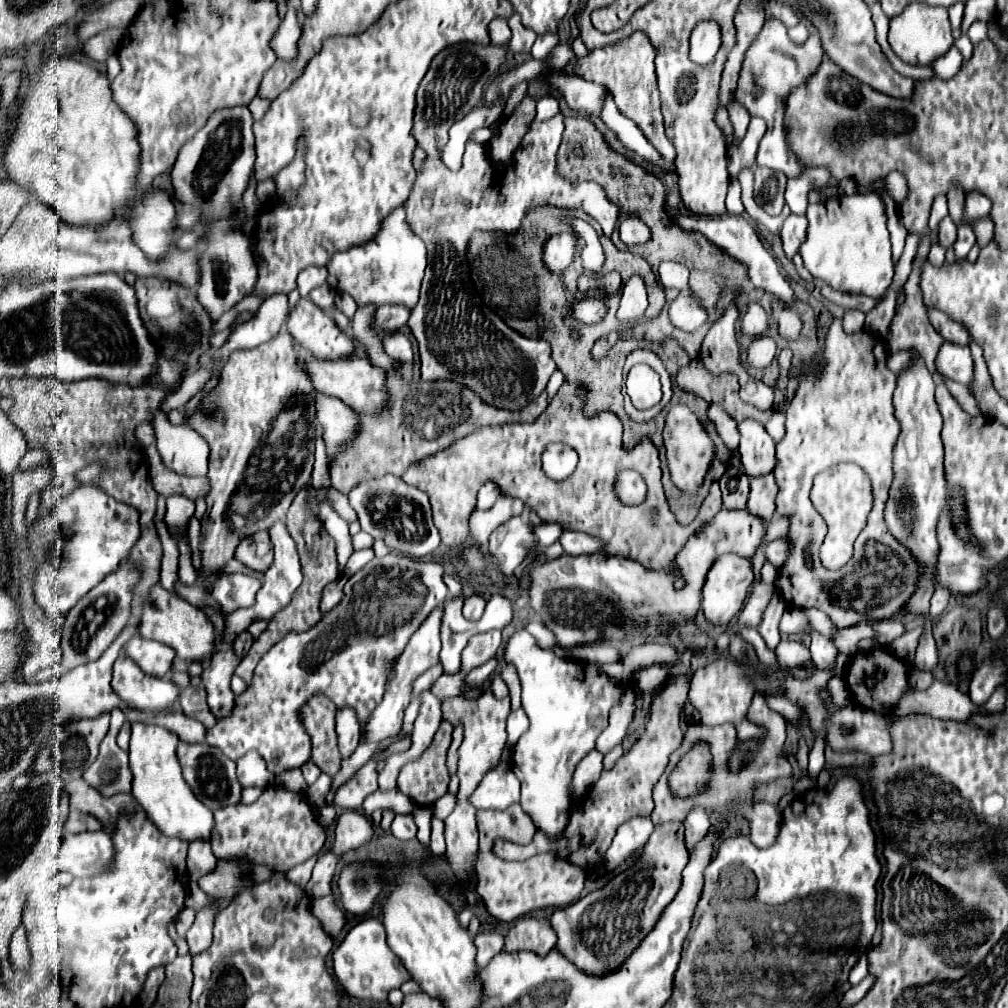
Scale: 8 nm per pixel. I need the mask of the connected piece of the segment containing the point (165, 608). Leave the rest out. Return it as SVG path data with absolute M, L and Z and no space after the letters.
M159 583L151 589L151 599L143 605L139 635L173 647L179 659L189 659L189 661L209 659L219 641L215 625L209 621L209 617L199 607L193 607L189 601L181 599L173 591L167 591Z

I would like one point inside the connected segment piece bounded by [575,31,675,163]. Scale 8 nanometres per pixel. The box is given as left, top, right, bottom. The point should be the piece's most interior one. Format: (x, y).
(626, 68)

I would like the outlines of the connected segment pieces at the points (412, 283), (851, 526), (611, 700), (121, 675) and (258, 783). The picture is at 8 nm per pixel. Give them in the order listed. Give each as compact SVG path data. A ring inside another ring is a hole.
M403 207L395 209L385 221L375 239L365 245L351 247L345 253L337 253L329 263L329 285L333 287L333 273L337 275L337 289L349 293L359 307L365 305L403 305L413 309L419 299L423 271L427 267L425 245L405 221Z
M829 467L815 477L811 501L829 525L829 533L821 545L821 561L827 569L841 569L853 555L853 541L861 533L871 511L872 487L869 477L859 467Z
M525 629L515 631L505 643L503 661L517 669L521 705L531 721L529 731L511 753L511 769L521 783L521 807L537 829L557 839L569 821L569 783L573 771L607 727L609 709L619 703L619 679L593 667L585 669L583 677L581 661L559 659L551 649L541 649Z
M119 655L115 661L111 685L131 709L145 713L173 711L179 701L179 689L171 679L159 679L143 673L125 655Z
M249 751L237 761L237 777L243 787L261 787L265 789L271 783L271 773L259 753Z

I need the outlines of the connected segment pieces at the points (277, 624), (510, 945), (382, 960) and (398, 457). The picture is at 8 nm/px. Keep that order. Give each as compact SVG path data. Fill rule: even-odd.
M287 519L287 527L289 527L289 533L291 533L291 537L293 537L293 541L297 545L297 551L299 551L299 559L301 559L301 567L303 567L303 583L293 593L291 603L287 607L283 607L281 611L277 611L269 619L267 631L263 631L261 637L255 639L253 647L249 649L249 653L245 655L245 659L237 665L235 675L239 675L241 679L245 679L247 683L253 677L253 669L255 669L259 657L263 657L263 653L267 653L267 649L271 649L271 645L275 645L277 641L281 641L291 631L307 631L307 629L311 629L321 619L321 611L319 611L321 591L323 591L323 587L327 583L331 583L331 581L335 581L339 577L335 541L321 527L321 523L305 523L305 519Z
M521 917L515 921L515 925L505 935L503 951L513 953L521 949L529 949L533 953L539 953L545 957L555 947L555 931L549 927L545 919L535 917Z
M375 917L359 921L333 951L333 975L347 995L373 1001L385 1001L391 989L399 989L405 981L411 979L407 969L399 965L399 957L391 953L383 923Z
M389 375L387 389L391 399L391 411L383 417L357 415L363 421L359 439L331 465L333 487L343 493L349 493L359 481L367 477L383 477L385 473L403 475L411 463L447 449L453 441L473 433L475 429L505 423L531 423L549 405L547 393L541 393L537 399L525 405L525 409L505 411L483 403L471 389L453 381L425 383L401 379L399 375Z

